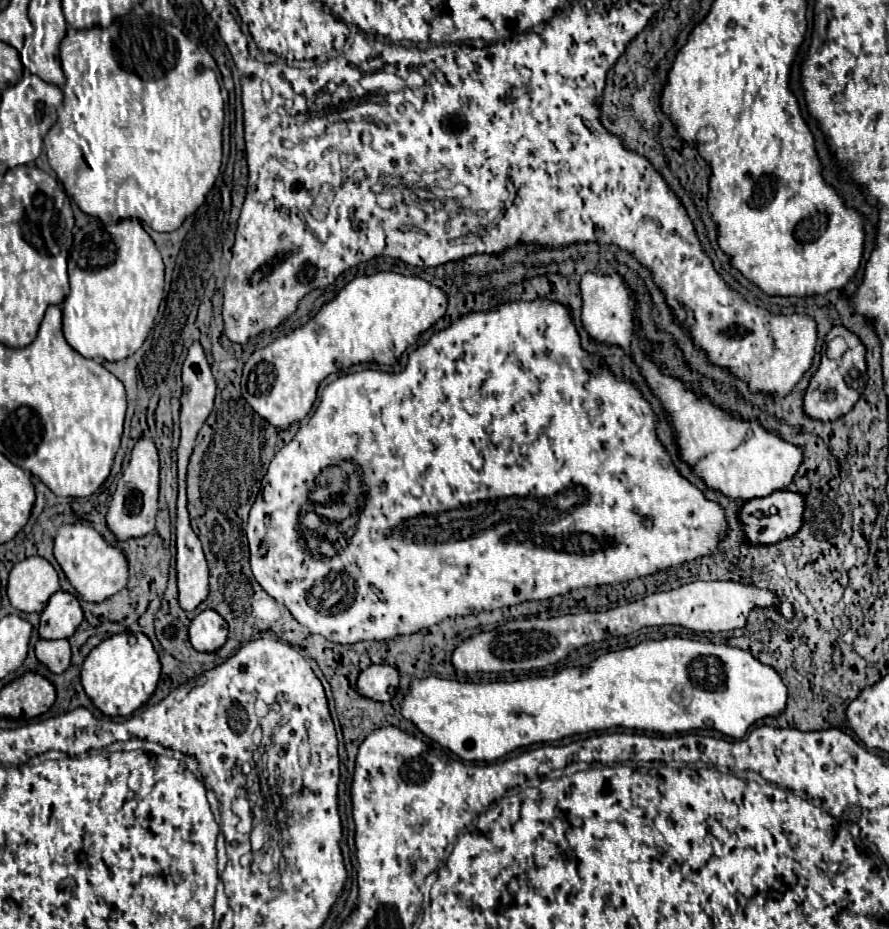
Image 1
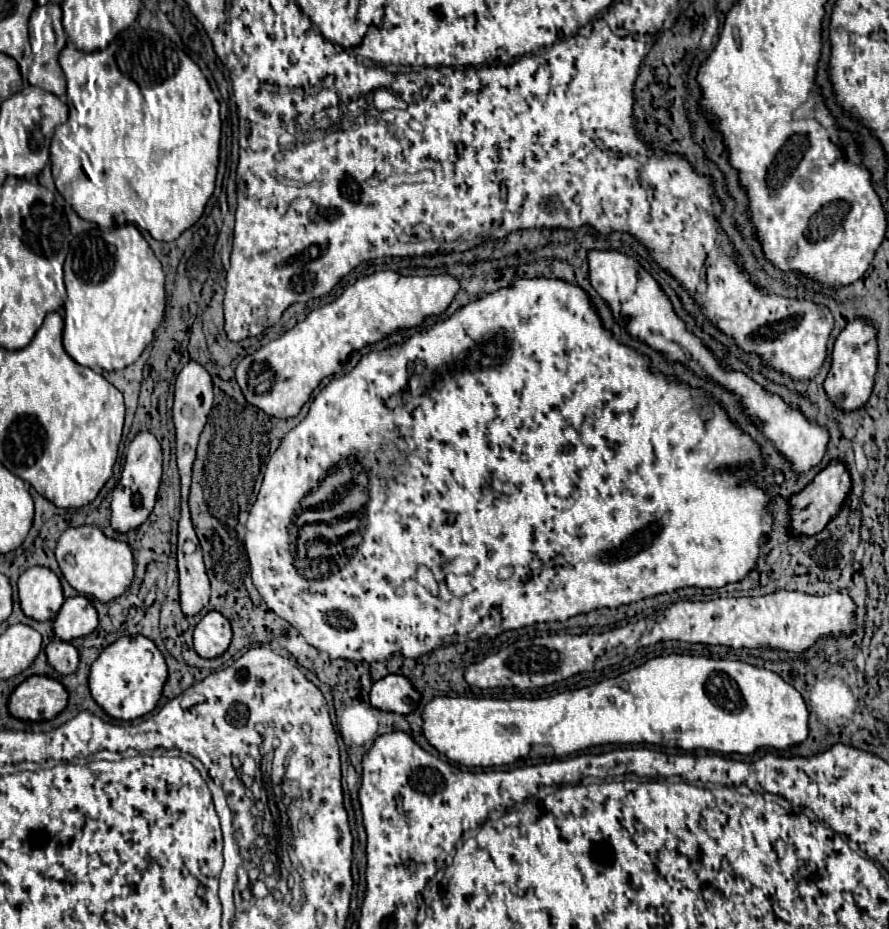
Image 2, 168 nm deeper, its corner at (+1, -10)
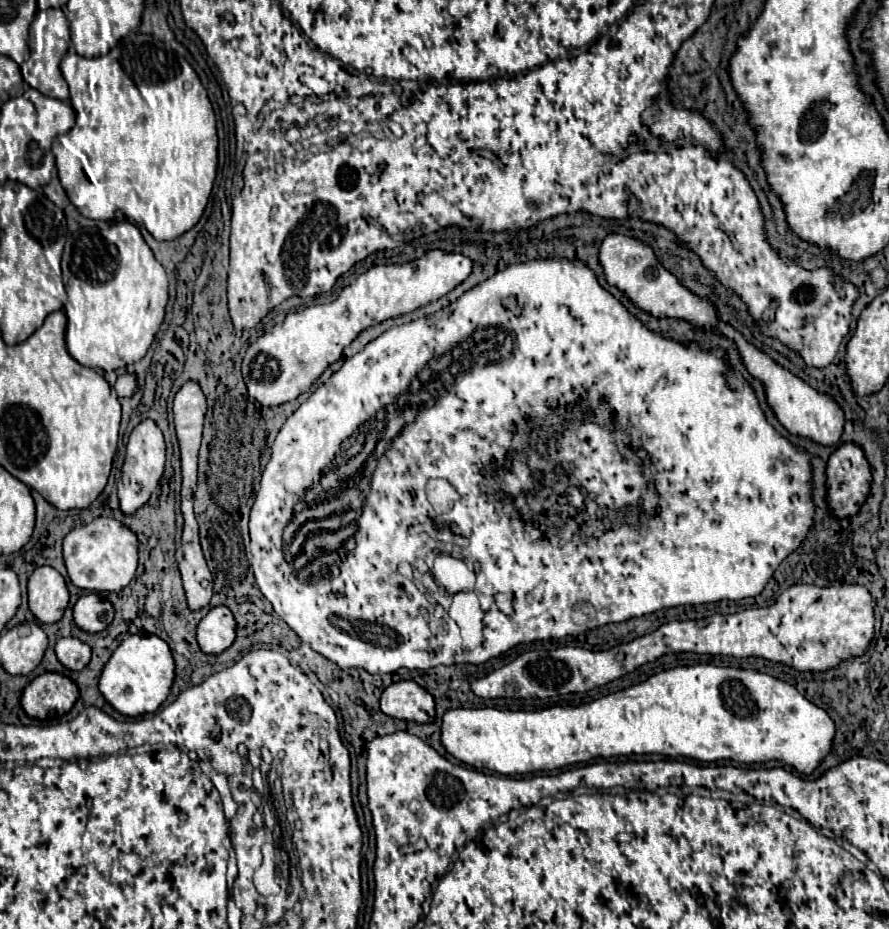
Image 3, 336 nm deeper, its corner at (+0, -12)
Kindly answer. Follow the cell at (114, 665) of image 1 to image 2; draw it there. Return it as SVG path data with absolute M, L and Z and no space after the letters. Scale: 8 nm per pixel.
M146 636L118 638L114 644L104 648L90 670L90 692L92 698L104 708L106 714L118 720L136 720L152 712L160 700L168 668L158 646Z

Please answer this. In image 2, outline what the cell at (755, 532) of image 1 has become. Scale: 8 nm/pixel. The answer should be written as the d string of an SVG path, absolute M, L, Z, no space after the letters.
M830 462L824 470L816 474L816 478L800 492L790 498L790 516L792 516L792 532L794 534L804 534L812 536L818 534L826 528L826 524L836 518L838 510L842 510L846 498L852 492L852 480L850 480L850 470L844 462Z

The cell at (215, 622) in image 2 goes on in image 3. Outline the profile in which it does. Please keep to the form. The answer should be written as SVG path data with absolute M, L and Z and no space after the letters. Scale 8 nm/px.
M227 606L211 608L197 626L197 642L205 654L221 654L235 640L235 618Z

